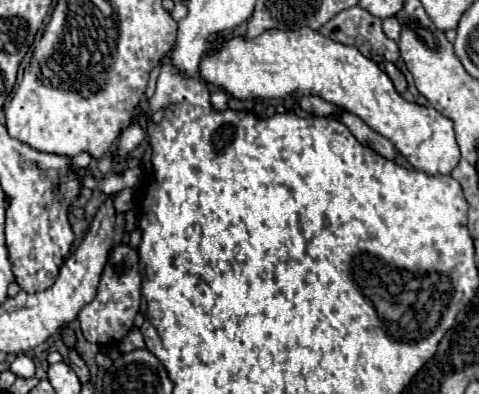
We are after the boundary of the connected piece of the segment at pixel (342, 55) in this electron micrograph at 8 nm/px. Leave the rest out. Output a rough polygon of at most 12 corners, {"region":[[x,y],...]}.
{"region":[[310,28],[218,44],[200,76],[234,98],[320,96],[450,174],[454,126],[358,48]]}

